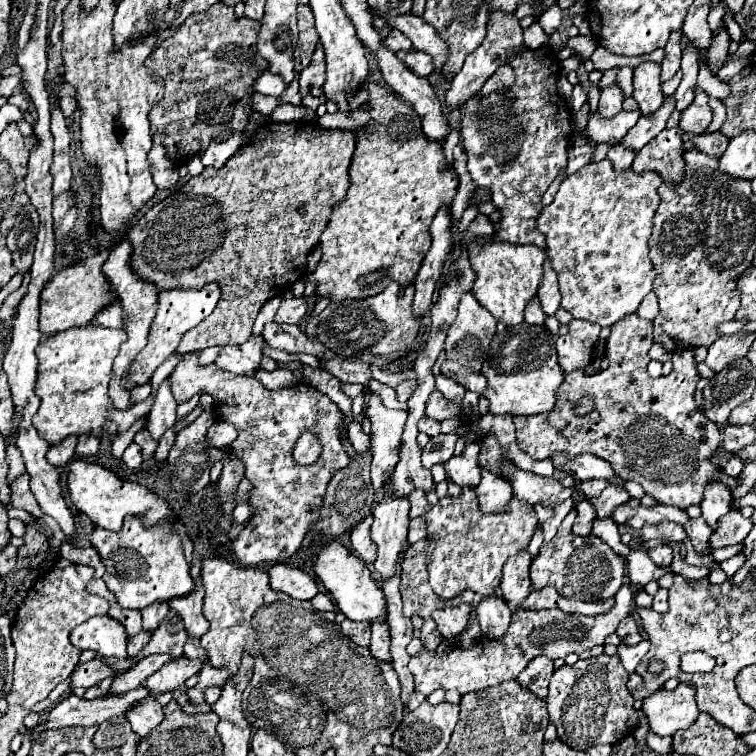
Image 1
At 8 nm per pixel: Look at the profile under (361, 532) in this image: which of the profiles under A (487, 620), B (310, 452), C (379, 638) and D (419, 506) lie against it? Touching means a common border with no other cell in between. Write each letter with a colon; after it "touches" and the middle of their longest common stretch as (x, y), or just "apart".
A: apart
B: apart
C: apart
D: apart

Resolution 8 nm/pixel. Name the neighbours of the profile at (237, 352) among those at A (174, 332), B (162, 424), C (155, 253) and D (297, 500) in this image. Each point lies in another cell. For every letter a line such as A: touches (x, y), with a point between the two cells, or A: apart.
A: apart
B: apart
C: touches (238, 343)
D: touches (227, 370)

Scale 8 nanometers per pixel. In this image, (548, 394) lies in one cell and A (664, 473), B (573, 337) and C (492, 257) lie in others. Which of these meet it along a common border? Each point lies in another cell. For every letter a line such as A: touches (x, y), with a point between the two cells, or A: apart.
A: touches (549, 410)
B: touches (557, 357)
C: touches (516, 325)

